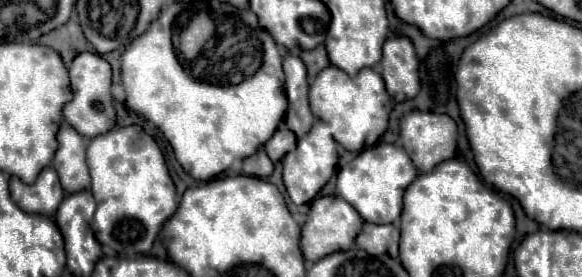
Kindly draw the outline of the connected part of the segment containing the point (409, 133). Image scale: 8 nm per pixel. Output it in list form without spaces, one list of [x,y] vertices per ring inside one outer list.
[[[413,110],[401,118],[401,144],[419,172],[431,172],[441,160],[455,156],[457,124],[447,114]]]

